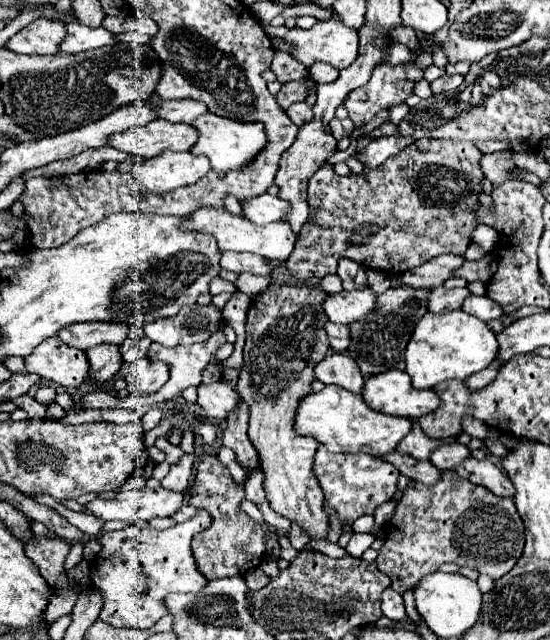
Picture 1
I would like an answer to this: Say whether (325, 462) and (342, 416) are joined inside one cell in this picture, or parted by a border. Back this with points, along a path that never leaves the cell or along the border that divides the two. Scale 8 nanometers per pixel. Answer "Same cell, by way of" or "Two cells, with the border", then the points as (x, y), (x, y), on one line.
Two cells, with the border (319, 444), (322, 444), (326, 449), (328, 449), (329, 452), (332, 453), (367, 453), (368, 455), (374, 455), (374, 457), (382, 458)

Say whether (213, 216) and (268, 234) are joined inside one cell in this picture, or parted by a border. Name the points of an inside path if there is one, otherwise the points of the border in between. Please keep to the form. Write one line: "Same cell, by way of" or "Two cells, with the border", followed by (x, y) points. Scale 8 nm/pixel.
Same cell, by way of (237, 232)

